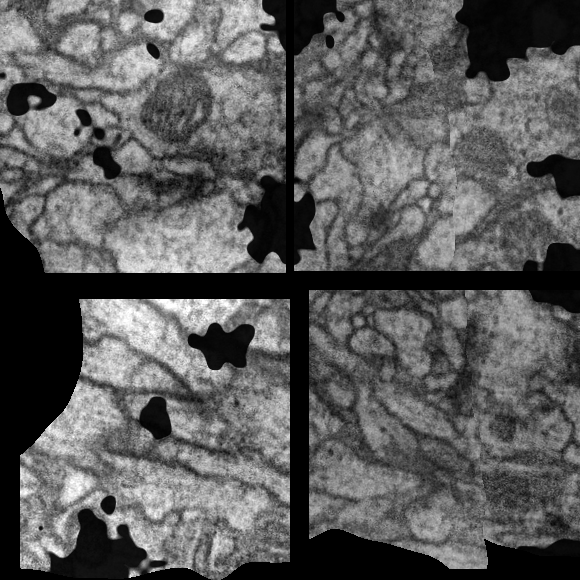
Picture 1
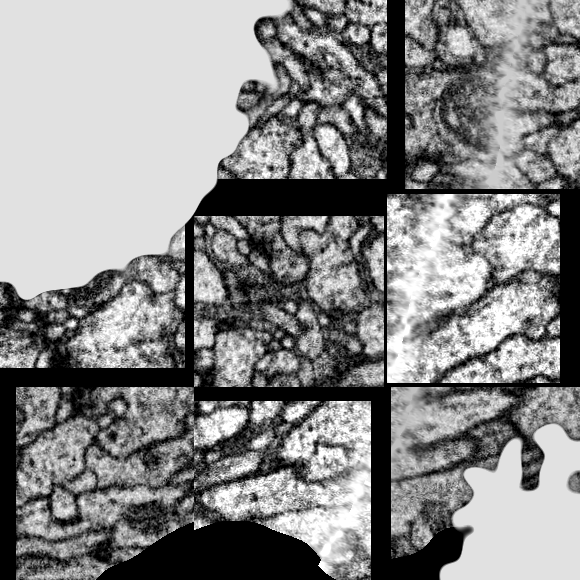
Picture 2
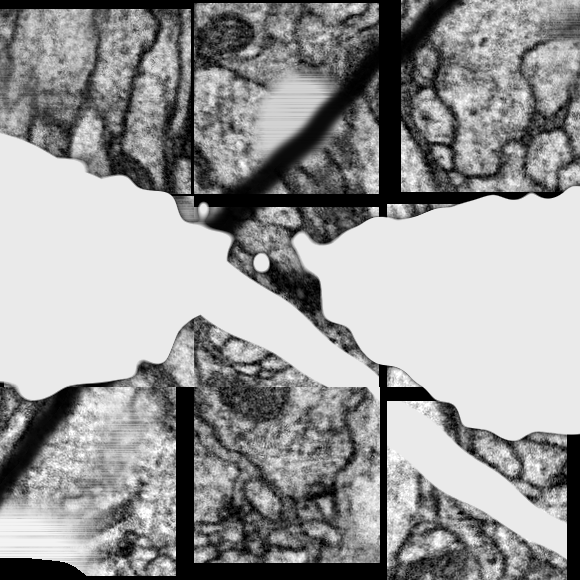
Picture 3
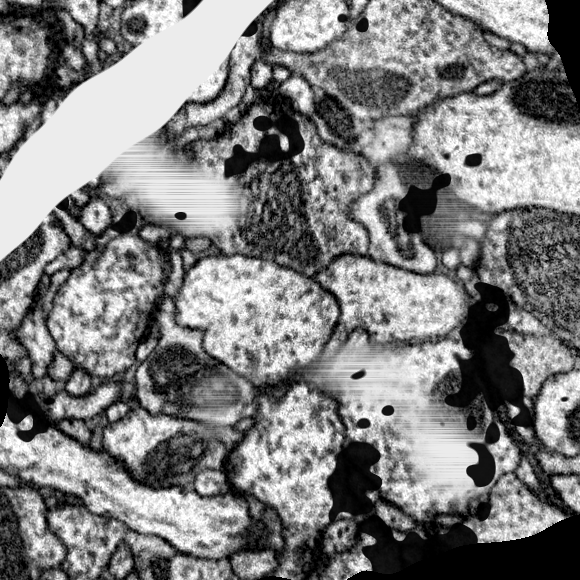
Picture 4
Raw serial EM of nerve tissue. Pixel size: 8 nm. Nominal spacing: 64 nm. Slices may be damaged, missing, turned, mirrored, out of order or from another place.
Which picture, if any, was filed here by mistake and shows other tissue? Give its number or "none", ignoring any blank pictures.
4

